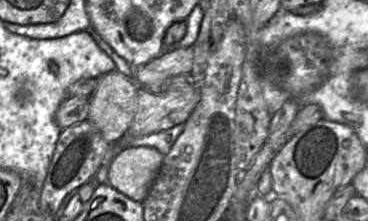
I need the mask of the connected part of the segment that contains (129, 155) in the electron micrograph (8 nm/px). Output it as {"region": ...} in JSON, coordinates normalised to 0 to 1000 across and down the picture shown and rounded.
{"region":[[[348,665],[299,729],[293,833],[370,914],[389,914],[440,751],[446,701],[416,665]]]}

